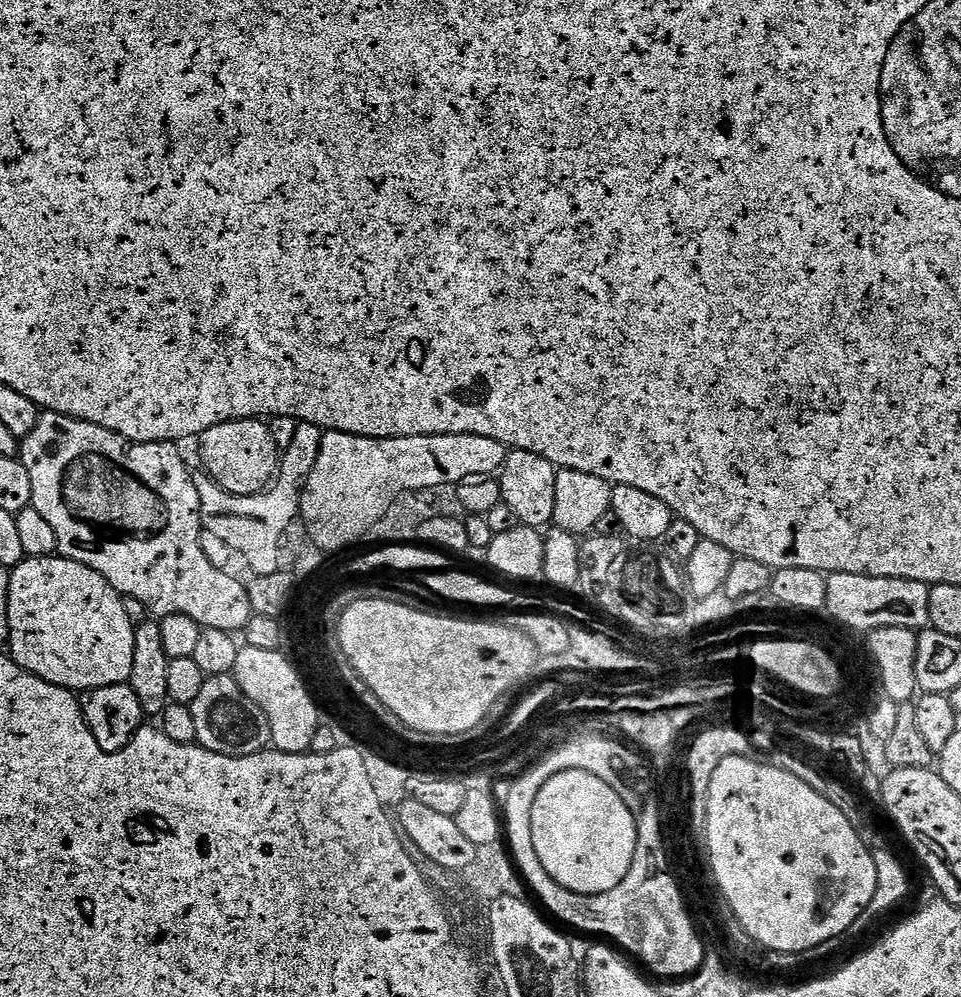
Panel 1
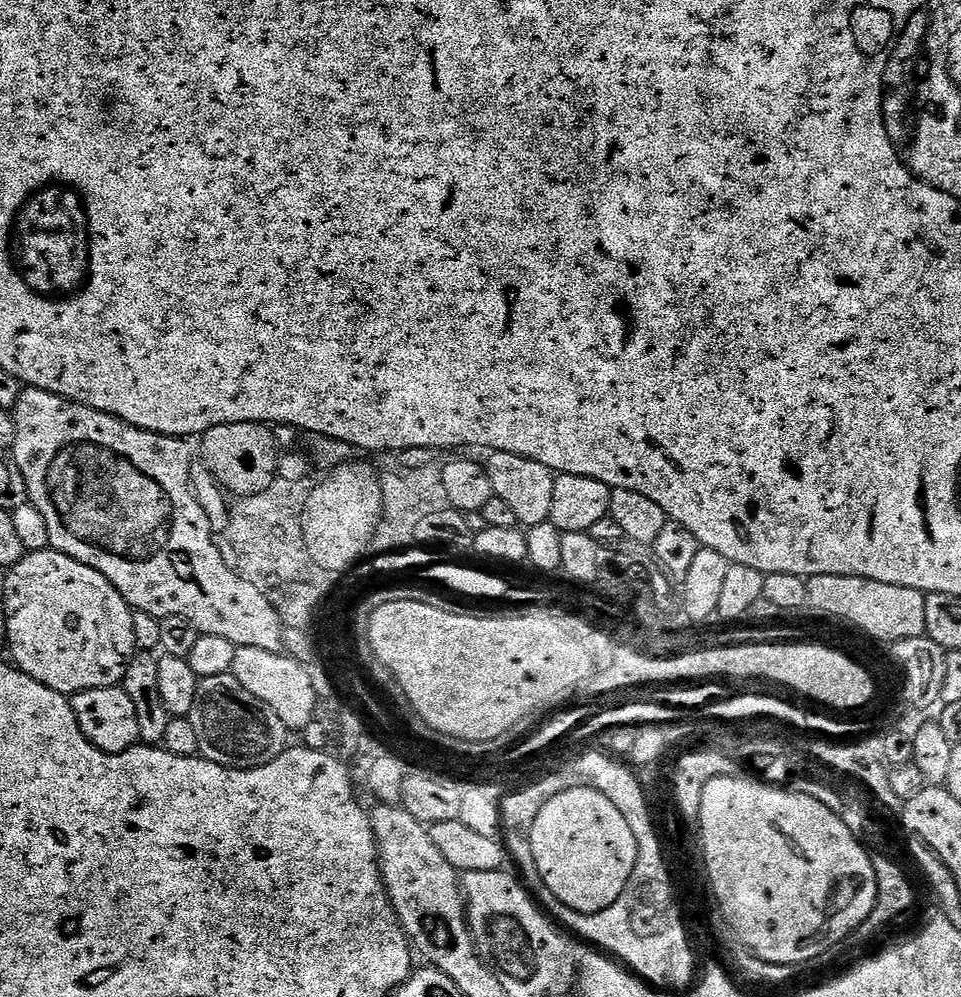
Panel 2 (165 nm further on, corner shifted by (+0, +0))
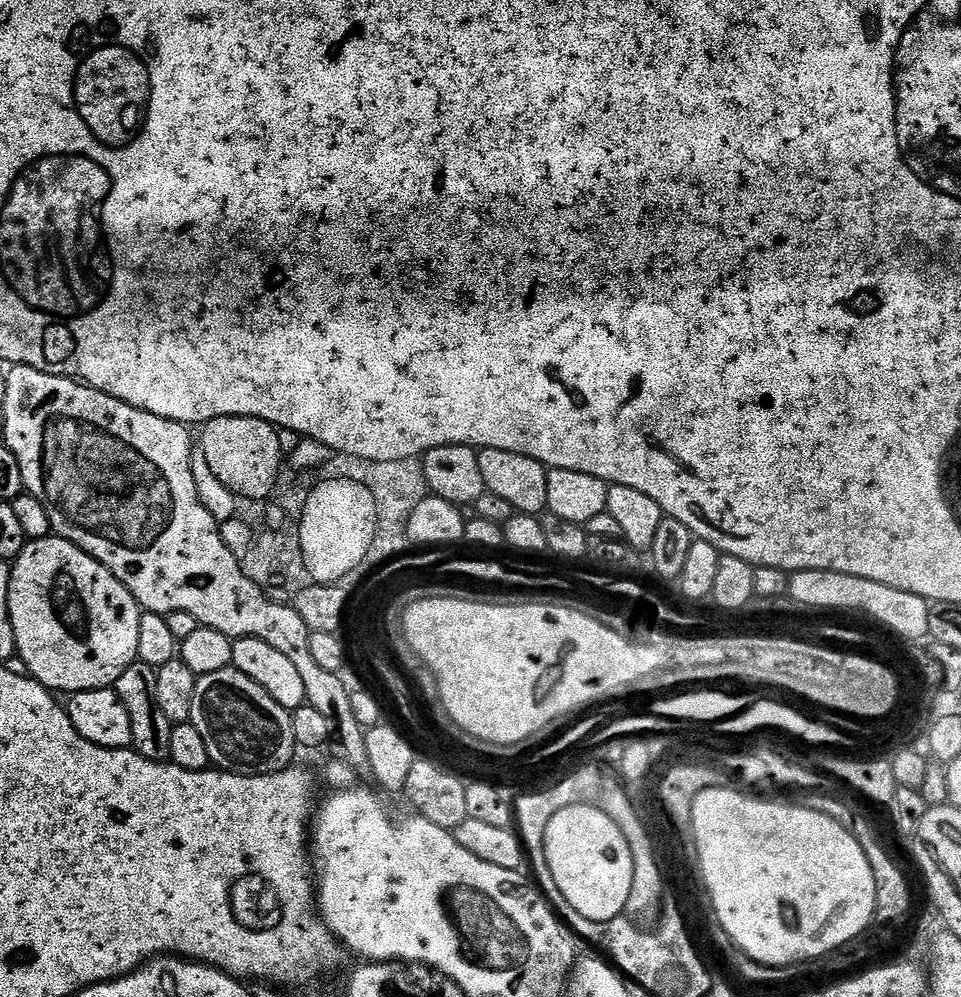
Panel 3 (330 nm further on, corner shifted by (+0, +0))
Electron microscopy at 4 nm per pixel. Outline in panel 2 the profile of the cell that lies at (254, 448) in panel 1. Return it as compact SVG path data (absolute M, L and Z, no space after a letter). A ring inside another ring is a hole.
M219 424L199 437L198 456L225 493L263 496L277 478L278 447L271 427L262 424Z

